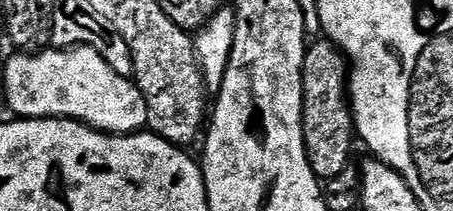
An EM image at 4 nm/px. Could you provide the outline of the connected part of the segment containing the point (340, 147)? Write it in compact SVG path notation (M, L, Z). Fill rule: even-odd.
M330 41L312 42L303 66L303 140L307 160L321 181L337 177L352 162L351 142L356 142L355 120L349 102L349 64Z

